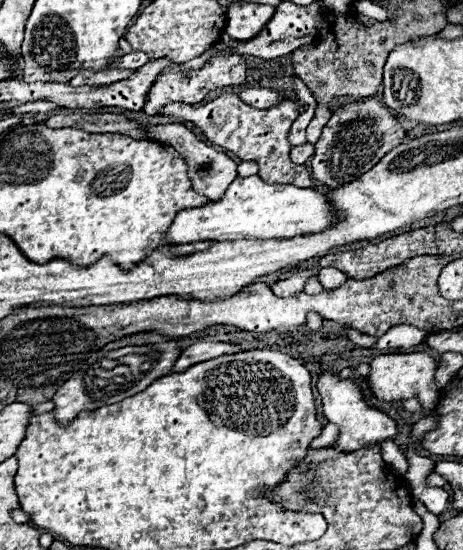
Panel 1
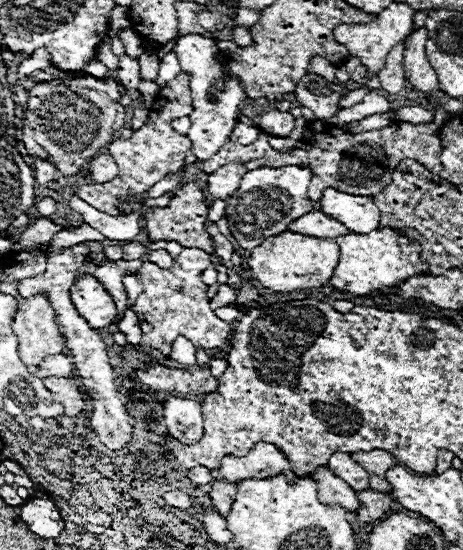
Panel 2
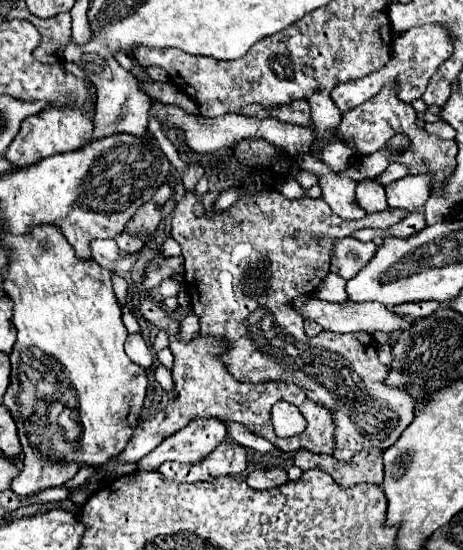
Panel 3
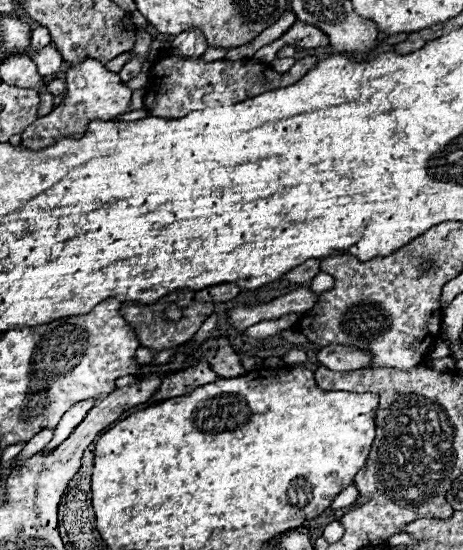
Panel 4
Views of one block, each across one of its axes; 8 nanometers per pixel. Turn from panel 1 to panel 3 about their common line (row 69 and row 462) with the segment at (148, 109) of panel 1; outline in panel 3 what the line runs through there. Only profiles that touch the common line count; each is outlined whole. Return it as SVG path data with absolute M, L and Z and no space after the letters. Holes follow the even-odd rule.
M224 442L200 464L166 462L158 472L176 482L210 482L220 476L234 476L246 470L246 450L236 442Z

